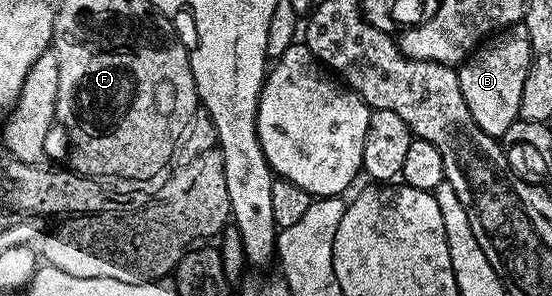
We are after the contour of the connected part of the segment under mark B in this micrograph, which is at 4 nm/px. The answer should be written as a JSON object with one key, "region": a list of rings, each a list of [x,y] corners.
{"region":[[[521,22],[497,32],[493,41],[479,46],[478,50],[457,68],[460,93],[464,93],[464,101],[468,101],[472,117],[476,125],[484,129],[484,133],[502,137],[510,126],[518,122],[520,96],[524,93],[530,56],[530,34],[525,22]]]}

